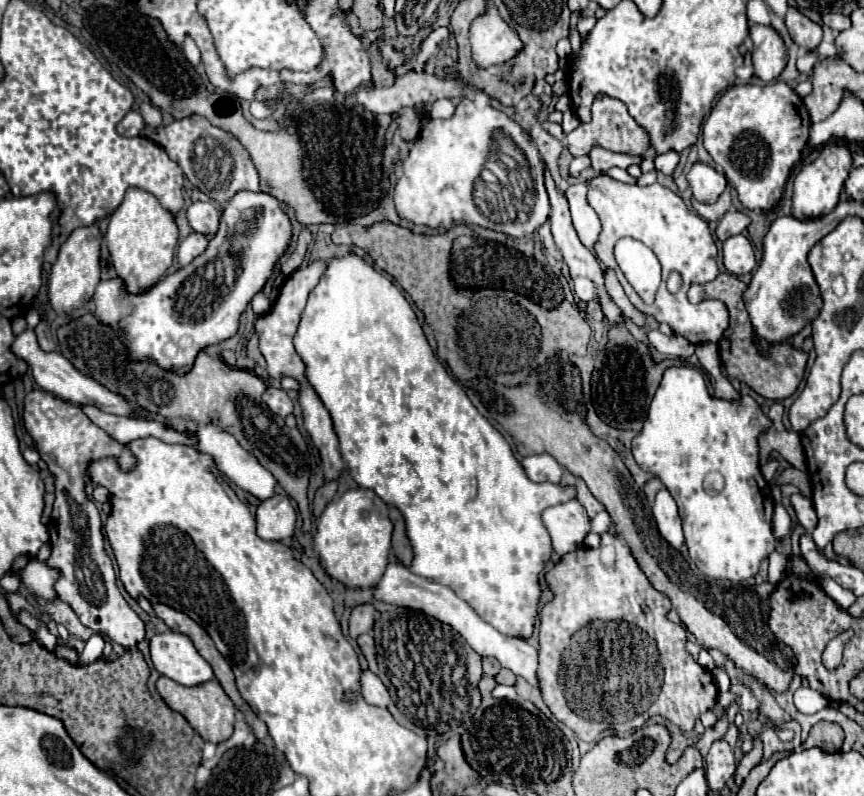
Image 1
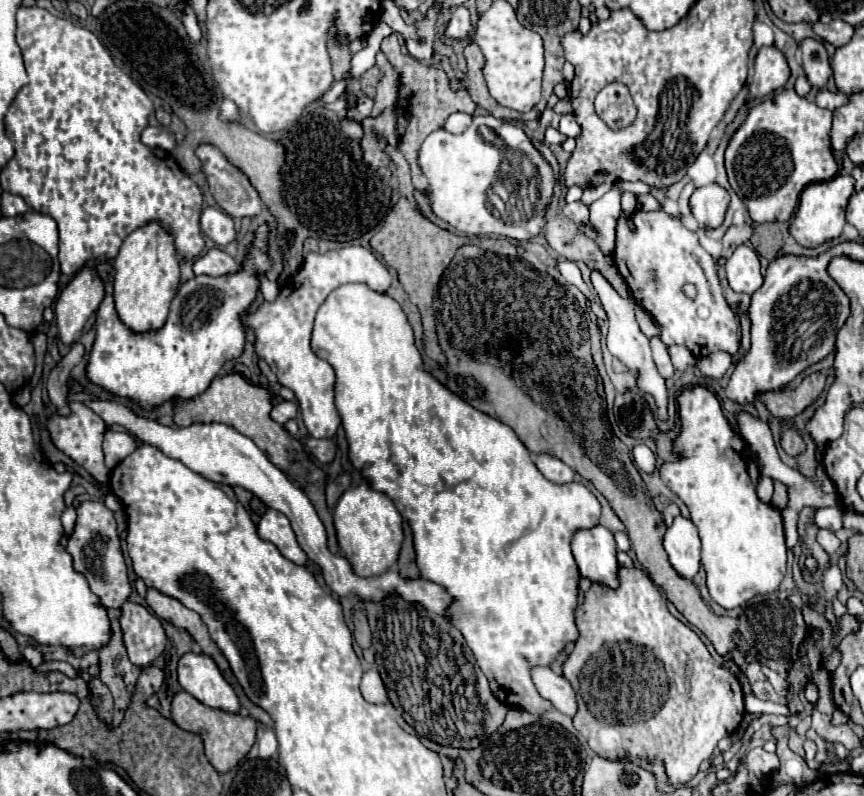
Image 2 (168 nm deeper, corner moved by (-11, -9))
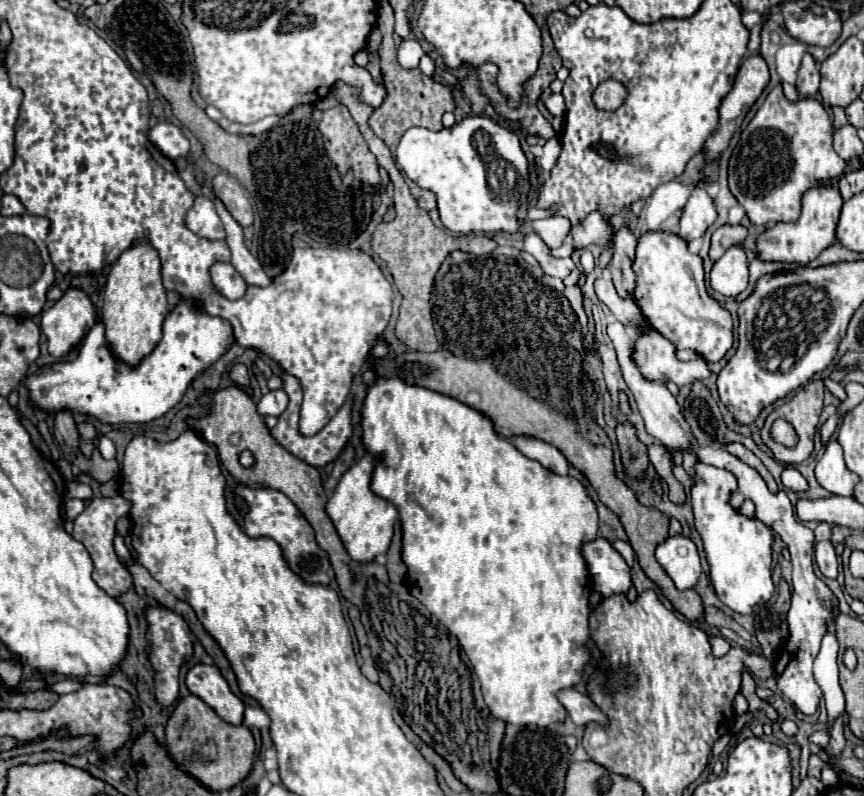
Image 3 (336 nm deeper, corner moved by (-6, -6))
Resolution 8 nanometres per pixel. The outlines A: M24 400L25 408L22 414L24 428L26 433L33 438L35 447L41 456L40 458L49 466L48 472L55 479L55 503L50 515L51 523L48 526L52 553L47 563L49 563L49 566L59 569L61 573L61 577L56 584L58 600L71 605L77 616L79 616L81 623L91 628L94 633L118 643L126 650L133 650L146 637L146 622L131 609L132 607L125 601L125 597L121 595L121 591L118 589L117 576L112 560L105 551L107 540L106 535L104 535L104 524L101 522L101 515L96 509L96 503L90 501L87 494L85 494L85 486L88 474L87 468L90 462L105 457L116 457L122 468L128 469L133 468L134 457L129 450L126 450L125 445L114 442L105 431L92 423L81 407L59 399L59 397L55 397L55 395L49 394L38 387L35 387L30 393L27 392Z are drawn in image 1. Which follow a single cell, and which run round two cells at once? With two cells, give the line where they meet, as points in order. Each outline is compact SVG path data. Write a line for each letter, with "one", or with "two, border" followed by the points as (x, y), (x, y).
A: one

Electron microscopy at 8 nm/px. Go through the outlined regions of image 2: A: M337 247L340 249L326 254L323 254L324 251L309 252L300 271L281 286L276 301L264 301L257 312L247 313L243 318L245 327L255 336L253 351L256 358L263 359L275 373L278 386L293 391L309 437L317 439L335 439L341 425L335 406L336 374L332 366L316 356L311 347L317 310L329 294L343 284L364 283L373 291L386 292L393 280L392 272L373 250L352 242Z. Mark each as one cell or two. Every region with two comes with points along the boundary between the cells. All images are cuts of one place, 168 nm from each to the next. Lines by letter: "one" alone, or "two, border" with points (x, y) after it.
A: one

